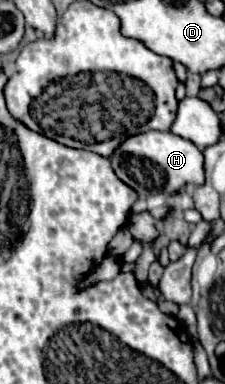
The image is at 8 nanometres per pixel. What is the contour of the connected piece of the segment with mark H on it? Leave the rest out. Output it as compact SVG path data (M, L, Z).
M148 130L142 134L128 136L110 156L110 166L114 174L128 184L140 198L156 194L174 194L180 190L182 184L202 184L204 182L204 156L190 140L184 140L172 132L156 132Z

